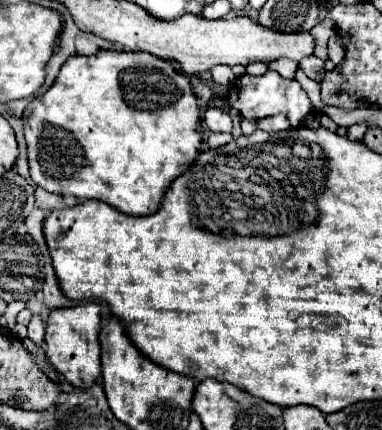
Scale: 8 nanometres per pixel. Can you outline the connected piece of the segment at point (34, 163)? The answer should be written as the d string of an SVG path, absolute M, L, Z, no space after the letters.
M100 50L94 56L72 56L68 58L54 84L40 96L36 96L30 104L28 104L28 112L26 112L26 122L30 126L30 130L24 130L24 138L28 144L28 164L30 164L30 176L32 180L42 186L48 192L54 194L70 194L78 200L102 200L106 204L110 204L112 208L128 214L128 216L148 216L152 212L156 212L160 208L164 190L168 190L168 184L172 182L172 178L180 176L200 154L200 146L202 146L202 130L200 130L200 110L198 110L198 102L196 96L192 94L192 84L188 82L188 78L180 72L176 72L170 62L156 58L148 52L114 52L114 50Z

